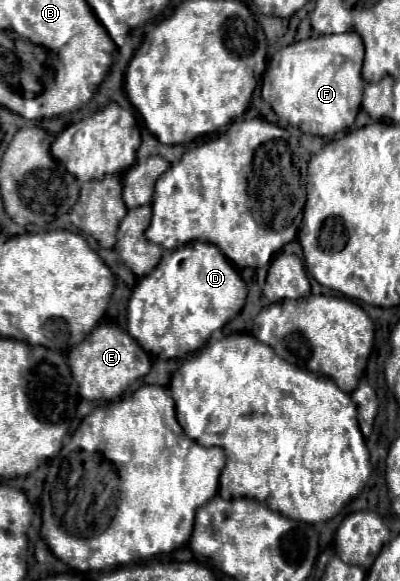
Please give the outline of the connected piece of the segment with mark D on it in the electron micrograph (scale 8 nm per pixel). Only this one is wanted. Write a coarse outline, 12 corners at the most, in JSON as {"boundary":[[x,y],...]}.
{"boundary":[[215,244],[165,252],[127,330],[153,356],[199,350],[245,304]]}

